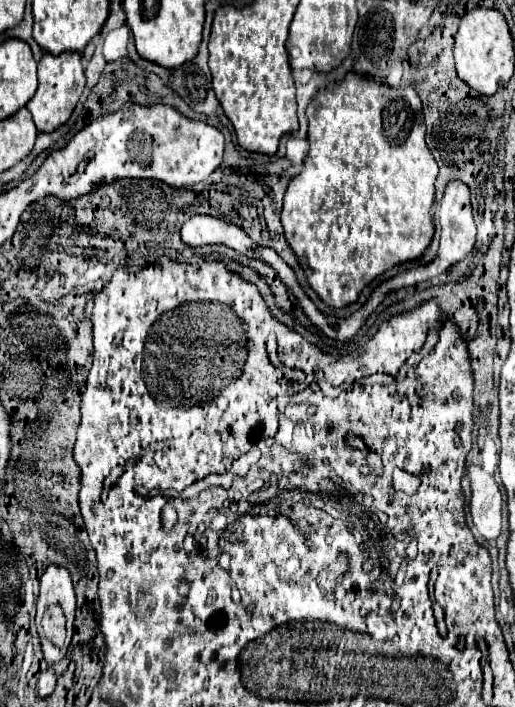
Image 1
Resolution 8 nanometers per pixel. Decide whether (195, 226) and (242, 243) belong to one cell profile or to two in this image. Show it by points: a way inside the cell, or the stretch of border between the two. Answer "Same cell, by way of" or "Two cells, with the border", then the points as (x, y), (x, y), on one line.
Same cell, by way of (219, 235)

